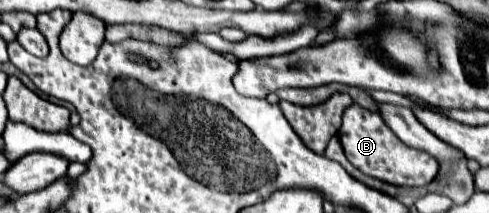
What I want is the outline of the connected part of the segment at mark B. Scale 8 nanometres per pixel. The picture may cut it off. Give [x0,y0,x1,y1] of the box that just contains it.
[338,104,438,186]

